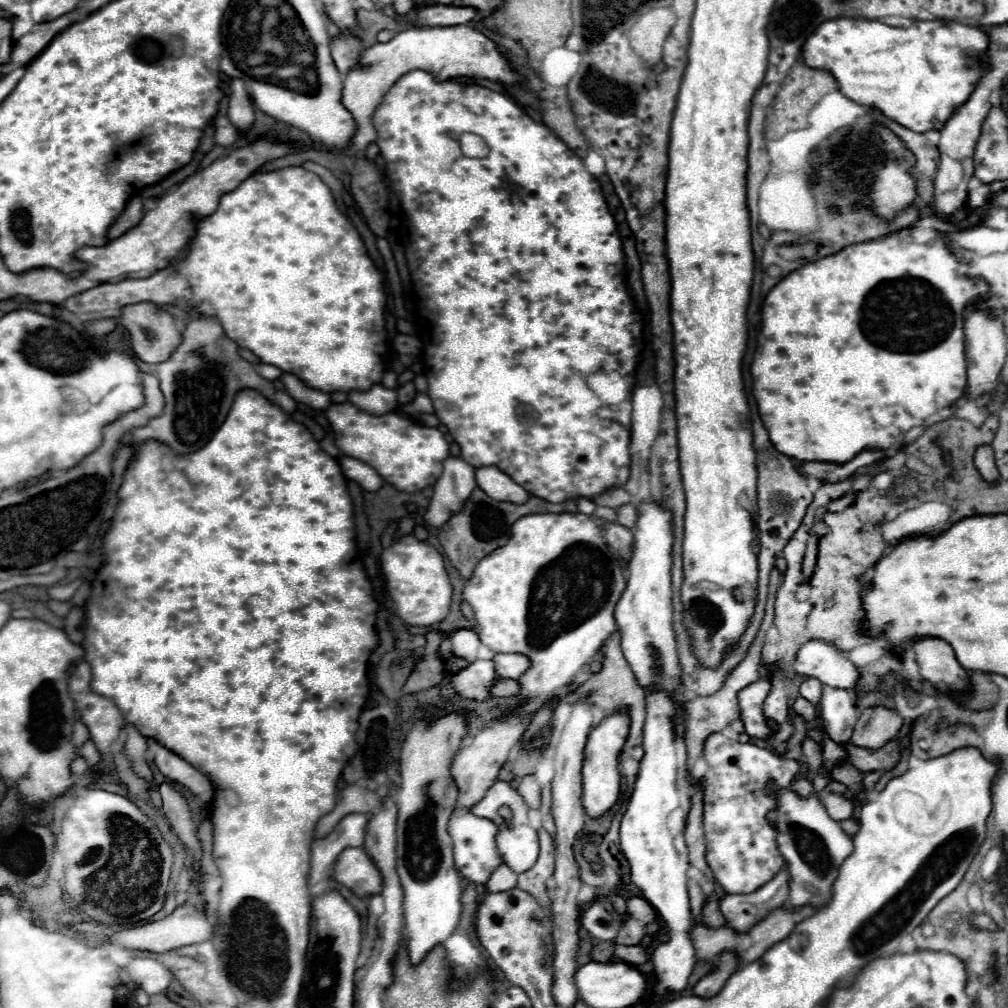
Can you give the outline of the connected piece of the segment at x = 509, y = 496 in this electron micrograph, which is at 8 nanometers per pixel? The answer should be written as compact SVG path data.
M494 465L488 467L478 467L476 469L476 483L484 493L490 497L496 497L496 501L512 501L512 503L524 503L528 501L530 493L520 487L510 475L500 471Z

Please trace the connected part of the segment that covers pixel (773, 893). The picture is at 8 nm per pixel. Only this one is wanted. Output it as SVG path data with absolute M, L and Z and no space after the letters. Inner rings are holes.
M782 869L772 881L754 893L724 895L720 901L720 911L726 917L726 925L736 925L736 929L750 929L770 911L782 907L784 897L788 897L788 873Z

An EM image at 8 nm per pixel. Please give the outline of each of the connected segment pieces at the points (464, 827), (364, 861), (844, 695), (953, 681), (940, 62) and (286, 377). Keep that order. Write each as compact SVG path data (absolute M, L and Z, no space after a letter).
M456 809L450 817L447 830L454 841L454 863L458 873L470 883L486 883L490 873L502 865L500 855L496 853L496 825L492 821L484 821L482 817L470 815L468 809Z
M364 847L344 849L334 865L334 877L360 897L382 891L382 875Z
M824 685L820 699L820 713L824 719L824 731L836 743L846 743L852 737L858 721L858 707L854 703L854 689L838 689Z
M920 637L914 641L914 651L920 665L920 675L930 683L944 681L954 691L966 691L970 687L968 673L958 663L950 643L938 637Z
M838 17L824 21L824 25L820 25L812 37L808 37L802 49L802 59L808 67L828 69L840 83L840 91L852 101L876 107L896 123L912 131L926 133L930 129L942 129L946 121L956 113L956 109L968 101L978 81L988 71L982 63L986 59L988 45L990 39L984 29L954 21L932 19L914 21L910 27L888 27L880 21Z
M282 373L282 383L288 389L288 393L292 393L292 397L296 397L296 401L308 405L310 409L316 411L324 411L330 405L330 395L318 389L312 389L308 385L304 385L296 375L292 373Z

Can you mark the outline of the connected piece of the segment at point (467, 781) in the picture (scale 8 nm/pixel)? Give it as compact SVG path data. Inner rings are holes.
M502 719L502 721L494 723L492 727L482 729L476 735L476 739L472 741L470 747L464 747L456 753L452 767L450 767L450 775L452 775L452 779L456 781L456 787L458 787L458 799L456 799L458 807L470 809L472 805L476 805L484 797L484 793L496 781L500 767L506 763L510 749L518 743L518 737L522 739L524 729L526 729L526 725L510 725L506 719Z

